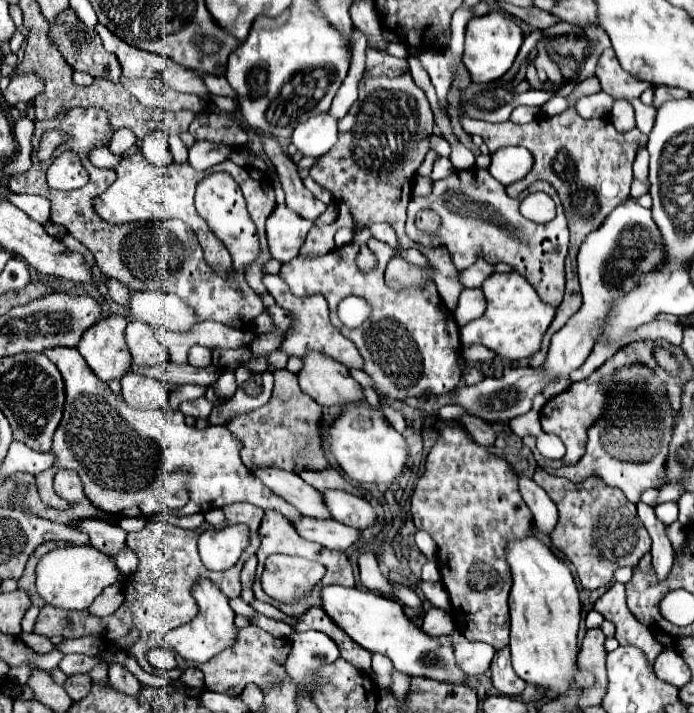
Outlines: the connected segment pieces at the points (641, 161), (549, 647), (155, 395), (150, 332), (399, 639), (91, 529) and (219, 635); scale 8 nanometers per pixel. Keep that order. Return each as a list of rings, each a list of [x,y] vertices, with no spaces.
[[[641,146],[637,150],[637,158],[635,158],[635,164],[633,164],[635,178],[637,180],[643,180],[647,184],[647,170],[649,170],[649,152],[647,152],[645,146]]]
[[[529,534],[521,540],[511,540],[505,546],[507,554],[507,566],[511,568],[513,586],[509,594],[509,610],[511,610],[511,660],[513,670],[523,678],[525,682],[543,686],[547,690],[553,690],[557,696],[565,694],[569,686],[577,684],[581,688],[587,688],[593,684],[593,676],[587,672],[579,672],[577,668],[577,632],[579,632],[579,620],[581,620],[581,602],[575,578],[569,570],[569,566],[557,558],[547,544],[543,544],[537,536]]]
[[[133,372],[123,376],[121,396],[131,408],[137,408],[137,410],[153,410],[153,408],[163,410],[169,404],[167,390],[161,382]]]
[[[133,320],[125,330],[125,344],[131,354],[133,366],[159,366],[169,360],[167,348],[157,340],[155,330],[149,324]]]
[[[323,586],[319,592],[321,608],[325,614],[345,630],[357,644],[361,644],[369,652],[379,652],[391,658],[393,666],[409,676],[423,676],[433,678],[439,682],[455,682],[461,684],[465,674],[457,668],[453,658],[453,646],[445,636],[431,638],[423,634],[405,614],[403,608],[385,596],[379,596],[371,590],[359,588],[345,588],[345,586]]]
[[[83,518],[77,522],[77,528],[85,532],[89,536],[89,544],[103,554],[117,554],[125,546],[127,532],[121,526],[97,518]]]
[[[199,578],[193,588],[191,588],[191,594],[193,598],[197,600],[199,604],[199,614],[197,618],[187,624],[185,628],[175,628],[171,630],[165,640],[173,646],[173,650],[189,660],[189,662],[207,662],[209,658],[213,658],[215,654],[219,654],[223,648],[231,646],[235,636],[237,636],[237,626],[233,624],[233,618],[235,618],[235,612],[229,608],[229,598],[217,588],[217,584],[209,578]]]

